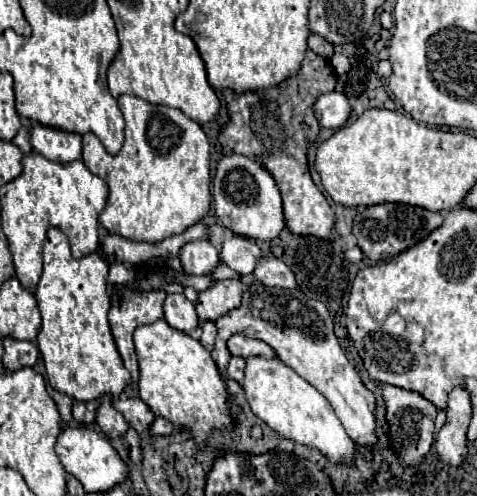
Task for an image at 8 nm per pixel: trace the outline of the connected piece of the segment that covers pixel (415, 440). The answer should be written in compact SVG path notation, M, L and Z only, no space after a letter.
M389 384L381 386L381 396L385 404L385 420L389 426L387 434L389 434L391 450L397 454L403 468L413 468L421 464L433 444L433 430L435 430L433 420L437 416L437 408L431 402L427 402L423 396L419 396L417 392L409 392Z

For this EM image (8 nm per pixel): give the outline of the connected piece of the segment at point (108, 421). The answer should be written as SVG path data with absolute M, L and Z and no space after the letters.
M105 394L101 398L101 404L99 404L99 410L97 410L97 418L95 418L97 426L109 436L109 438L121 438L125 434L125 430L129 428L129 424L125 422L125 418L121 416L121 412L117 412L113 408L113 402L111 402L111 396Z

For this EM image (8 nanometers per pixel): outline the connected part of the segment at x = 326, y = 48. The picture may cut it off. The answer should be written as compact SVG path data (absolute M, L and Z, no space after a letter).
M311 34L309 36L309 48L317 54L317 56L323 56L325 60L329 60L333 56L333 44L327 42L323 36L319 34Z

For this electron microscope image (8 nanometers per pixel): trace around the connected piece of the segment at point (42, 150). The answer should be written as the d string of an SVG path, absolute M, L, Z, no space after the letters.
M33 124L29 134L33 150L51 162L69 164L71 160L81 158L81 136L75 132Z

